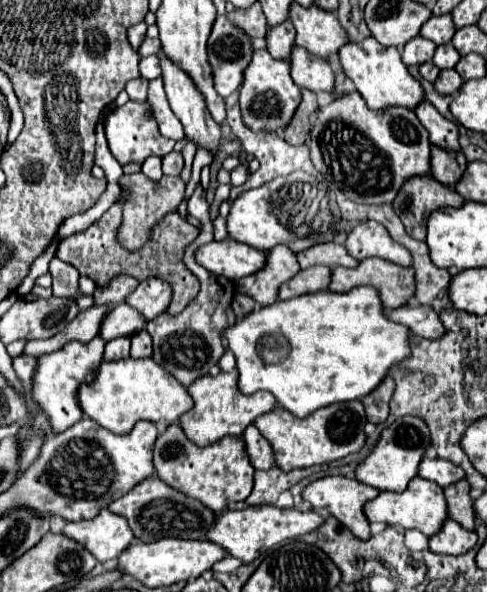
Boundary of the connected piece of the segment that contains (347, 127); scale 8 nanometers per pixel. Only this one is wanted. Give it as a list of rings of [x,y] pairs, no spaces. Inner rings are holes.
[[[356,90],[340,94],[330,104],[318,108],[310,136],[310,158],[320,176],[342,190],[348,200],[354,200],[358,204],[390,204],[406,178],[430,172],[428,132],[416,118],[416,114],[400,106],[390,106],[382,112],[374,112],[366,108],[366,102],[362,100],[362,96],[358,96]]]

